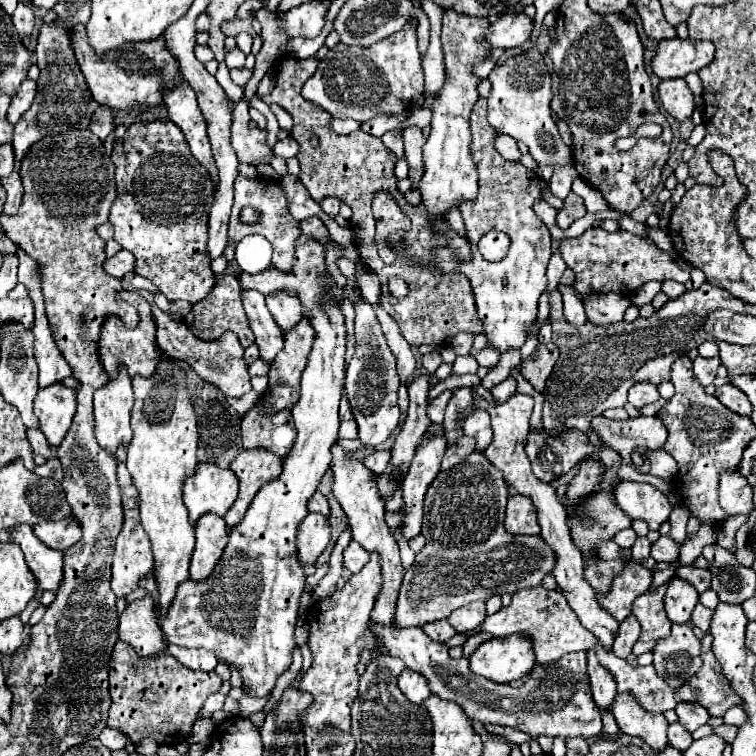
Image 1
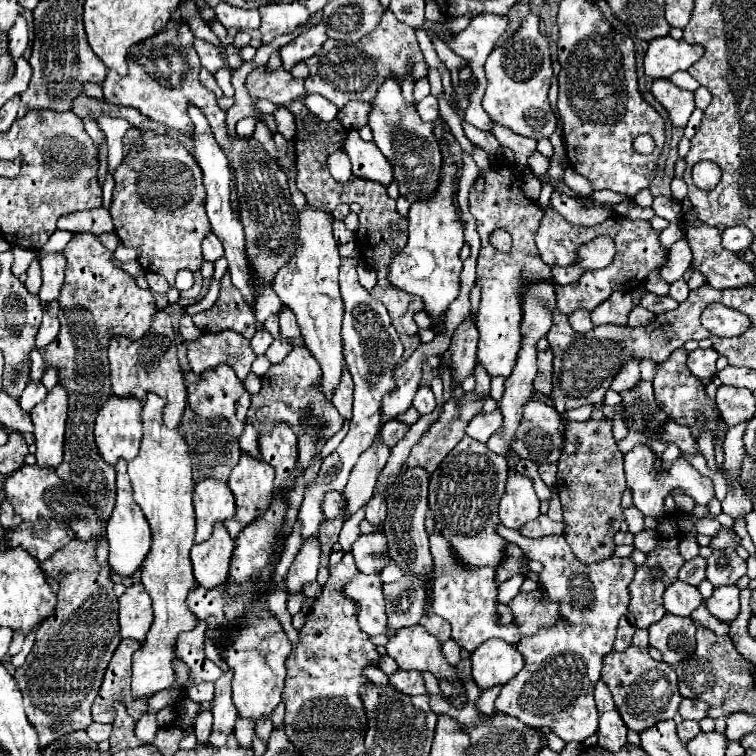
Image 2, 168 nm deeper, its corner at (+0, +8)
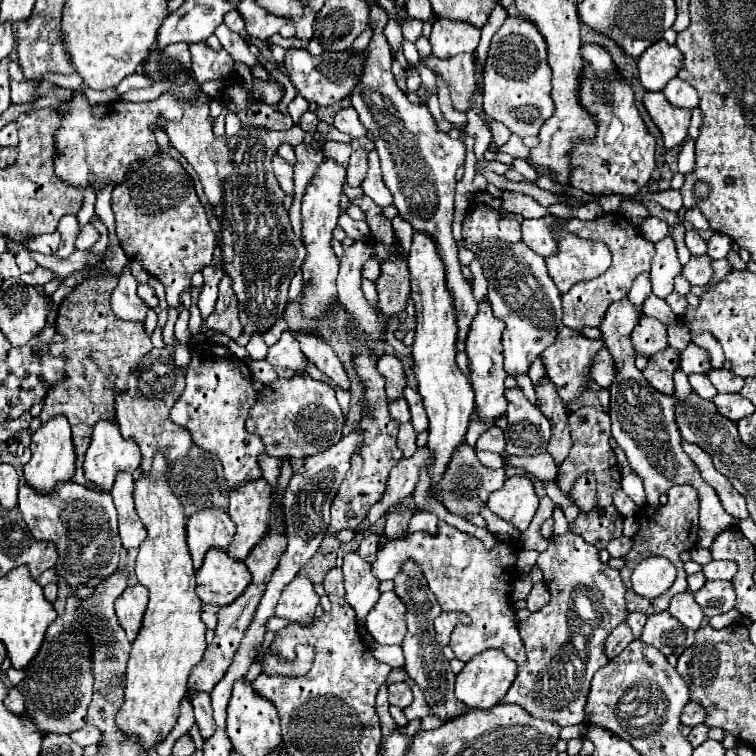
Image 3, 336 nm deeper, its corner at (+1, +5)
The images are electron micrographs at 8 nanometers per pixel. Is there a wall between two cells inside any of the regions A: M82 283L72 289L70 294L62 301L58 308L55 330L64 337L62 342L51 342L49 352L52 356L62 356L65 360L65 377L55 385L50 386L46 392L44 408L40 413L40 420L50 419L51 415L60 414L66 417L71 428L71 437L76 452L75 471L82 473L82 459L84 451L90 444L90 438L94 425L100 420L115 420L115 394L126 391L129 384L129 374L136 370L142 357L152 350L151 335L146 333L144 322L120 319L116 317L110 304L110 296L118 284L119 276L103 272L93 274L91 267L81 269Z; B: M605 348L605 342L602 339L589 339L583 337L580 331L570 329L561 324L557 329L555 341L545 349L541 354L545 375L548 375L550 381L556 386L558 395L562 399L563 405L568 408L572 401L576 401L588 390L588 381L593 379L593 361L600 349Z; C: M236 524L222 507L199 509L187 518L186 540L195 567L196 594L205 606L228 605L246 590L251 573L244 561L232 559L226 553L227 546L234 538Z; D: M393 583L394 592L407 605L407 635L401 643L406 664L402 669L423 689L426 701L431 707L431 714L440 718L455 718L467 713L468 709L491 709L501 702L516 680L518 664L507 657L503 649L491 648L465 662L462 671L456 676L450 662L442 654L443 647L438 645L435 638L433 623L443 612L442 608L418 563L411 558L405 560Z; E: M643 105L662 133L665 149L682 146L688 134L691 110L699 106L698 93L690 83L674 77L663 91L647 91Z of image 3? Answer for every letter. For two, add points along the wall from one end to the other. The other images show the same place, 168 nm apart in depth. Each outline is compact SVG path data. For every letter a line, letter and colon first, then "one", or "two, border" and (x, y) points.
A: one
B: one
C: two, border (224, 550), (221, 547), (210, 546), (205, 551), (202, 562), (197, 570)
D: two, border (457, 676), (454, 680), (454, 694), (468, 708)
E: two, border (663, 91), (663, 95), (672, 104), (691, 109)

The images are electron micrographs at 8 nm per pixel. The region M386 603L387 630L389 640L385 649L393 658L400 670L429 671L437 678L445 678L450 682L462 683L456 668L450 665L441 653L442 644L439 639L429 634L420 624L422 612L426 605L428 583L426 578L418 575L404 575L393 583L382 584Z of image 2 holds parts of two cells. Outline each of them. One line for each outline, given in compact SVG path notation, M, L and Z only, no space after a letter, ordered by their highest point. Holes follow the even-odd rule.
M404 575L393 583L382 584L386 603L388 635L420 624L426 605L428 583L418 575Z
M417 624L389 635L385 649L400 670L429 671L437 678L462 683L456 668L441 653L439 639Z

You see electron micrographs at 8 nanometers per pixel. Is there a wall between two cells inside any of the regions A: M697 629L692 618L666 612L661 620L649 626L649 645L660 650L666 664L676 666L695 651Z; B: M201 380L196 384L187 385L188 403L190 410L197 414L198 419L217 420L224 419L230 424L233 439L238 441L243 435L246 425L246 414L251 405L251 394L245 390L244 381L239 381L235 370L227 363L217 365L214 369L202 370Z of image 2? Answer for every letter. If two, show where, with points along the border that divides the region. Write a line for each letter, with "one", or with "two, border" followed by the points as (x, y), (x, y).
A: one
B: one

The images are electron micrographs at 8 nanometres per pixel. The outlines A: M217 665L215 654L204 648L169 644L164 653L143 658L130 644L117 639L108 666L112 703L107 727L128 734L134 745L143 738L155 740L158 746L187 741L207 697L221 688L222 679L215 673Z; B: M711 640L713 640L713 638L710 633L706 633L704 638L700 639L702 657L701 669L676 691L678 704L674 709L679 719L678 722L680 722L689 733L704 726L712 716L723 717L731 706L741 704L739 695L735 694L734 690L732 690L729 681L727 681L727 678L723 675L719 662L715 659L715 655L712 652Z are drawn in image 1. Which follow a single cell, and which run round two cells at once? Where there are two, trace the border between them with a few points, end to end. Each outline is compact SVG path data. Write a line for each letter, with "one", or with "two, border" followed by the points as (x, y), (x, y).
A: two, border (165, 652), (171, 653), (180, 662), (192, 669), (214, 671)
B: two, border (678, 701), (698, 703), (711, 716)

